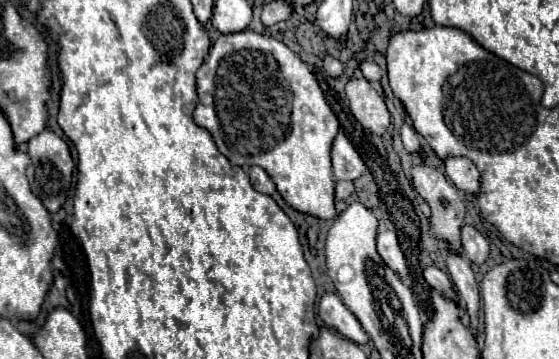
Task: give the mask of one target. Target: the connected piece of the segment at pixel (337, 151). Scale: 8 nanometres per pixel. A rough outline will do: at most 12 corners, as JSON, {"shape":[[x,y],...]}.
{"shape":[[342,132],[332,146],[336,180],[358,180],[364,160]]}

